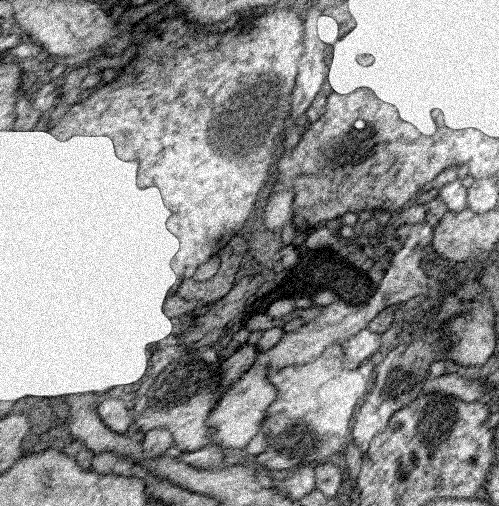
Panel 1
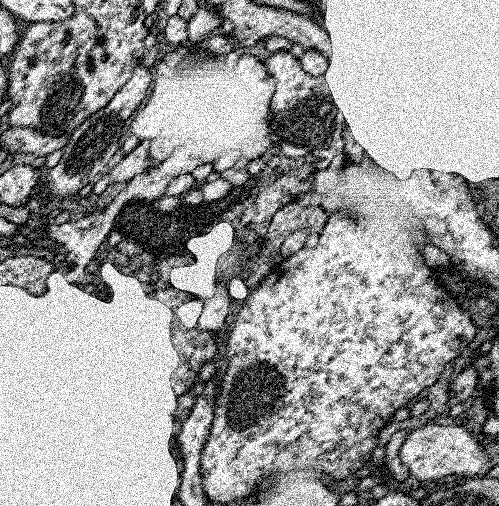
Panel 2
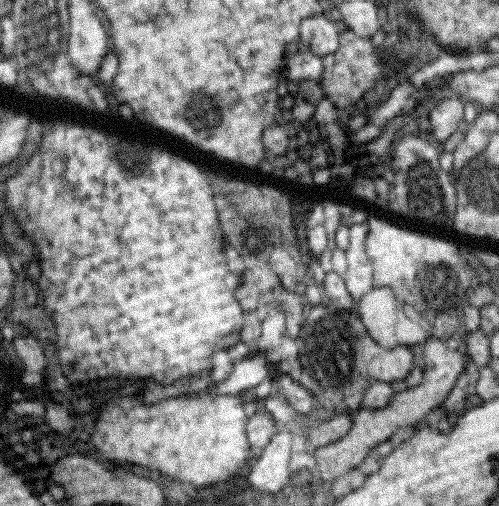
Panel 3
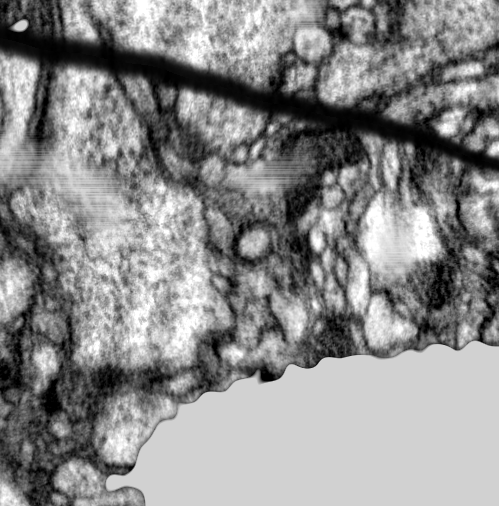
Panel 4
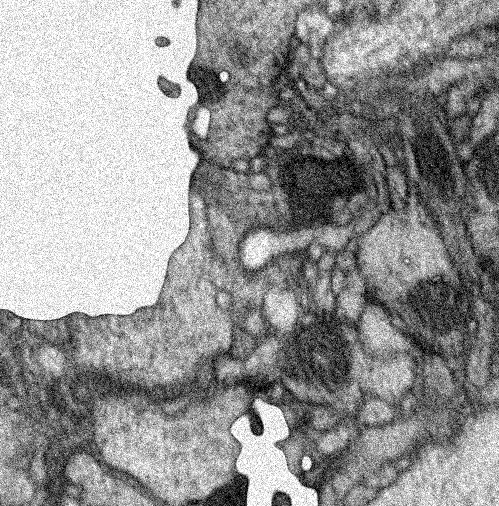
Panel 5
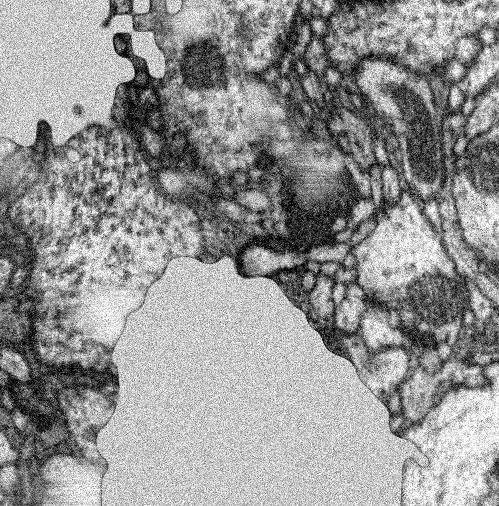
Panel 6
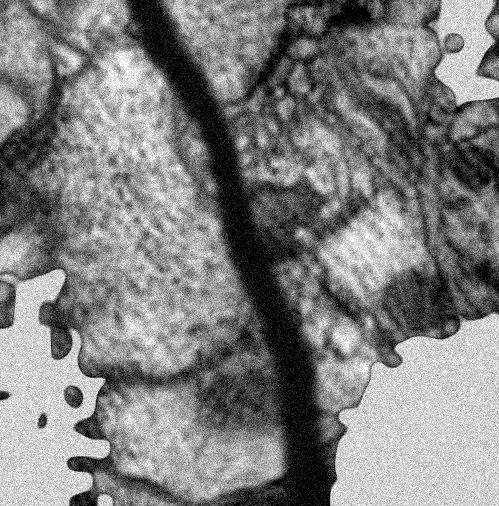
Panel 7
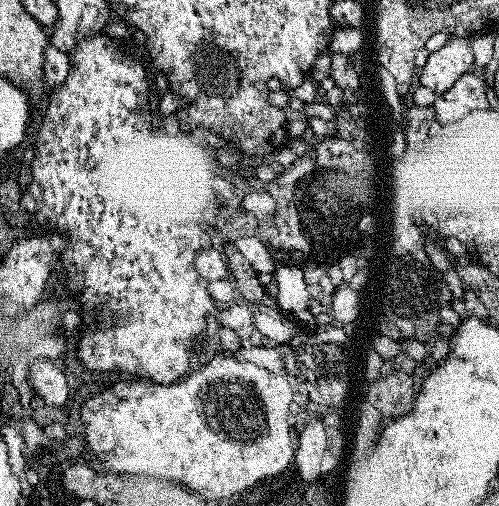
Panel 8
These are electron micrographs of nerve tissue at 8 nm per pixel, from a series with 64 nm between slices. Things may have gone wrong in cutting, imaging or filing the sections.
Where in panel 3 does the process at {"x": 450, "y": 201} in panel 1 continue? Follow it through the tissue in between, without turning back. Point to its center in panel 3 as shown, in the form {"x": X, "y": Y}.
{"x": 300, "y": 67}

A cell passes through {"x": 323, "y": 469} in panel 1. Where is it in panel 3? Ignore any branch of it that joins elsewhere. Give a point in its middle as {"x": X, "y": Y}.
{"x": 482, "y": 296}

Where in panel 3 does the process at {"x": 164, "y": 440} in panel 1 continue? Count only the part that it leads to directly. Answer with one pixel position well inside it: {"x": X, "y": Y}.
{"x": 379, "y": 395}

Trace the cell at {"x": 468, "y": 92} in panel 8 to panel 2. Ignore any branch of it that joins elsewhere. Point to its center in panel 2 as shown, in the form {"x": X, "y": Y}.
{"x": 19, "y": 139}

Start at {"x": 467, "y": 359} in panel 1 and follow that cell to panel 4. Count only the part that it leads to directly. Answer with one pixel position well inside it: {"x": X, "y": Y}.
{"x": 448, "y": 123}

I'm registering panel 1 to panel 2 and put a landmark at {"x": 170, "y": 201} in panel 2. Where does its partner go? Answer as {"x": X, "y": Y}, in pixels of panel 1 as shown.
{"x": 320, "y": 300}

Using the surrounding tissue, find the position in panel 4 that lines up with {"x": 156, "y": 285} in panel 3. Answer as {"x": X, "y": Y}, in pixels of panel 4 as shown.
{"x": 151, "y": 289}

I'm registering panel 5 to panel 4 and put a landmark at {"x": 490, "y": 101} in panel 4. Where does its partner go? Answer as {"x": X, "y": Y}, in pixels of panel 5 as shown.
{"x": 495, "y": 80}

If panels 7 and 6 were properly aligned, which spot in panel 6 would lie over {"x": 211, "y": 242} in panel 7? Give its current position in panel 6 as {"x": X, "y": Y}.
{"x": 167, "y": 246}

